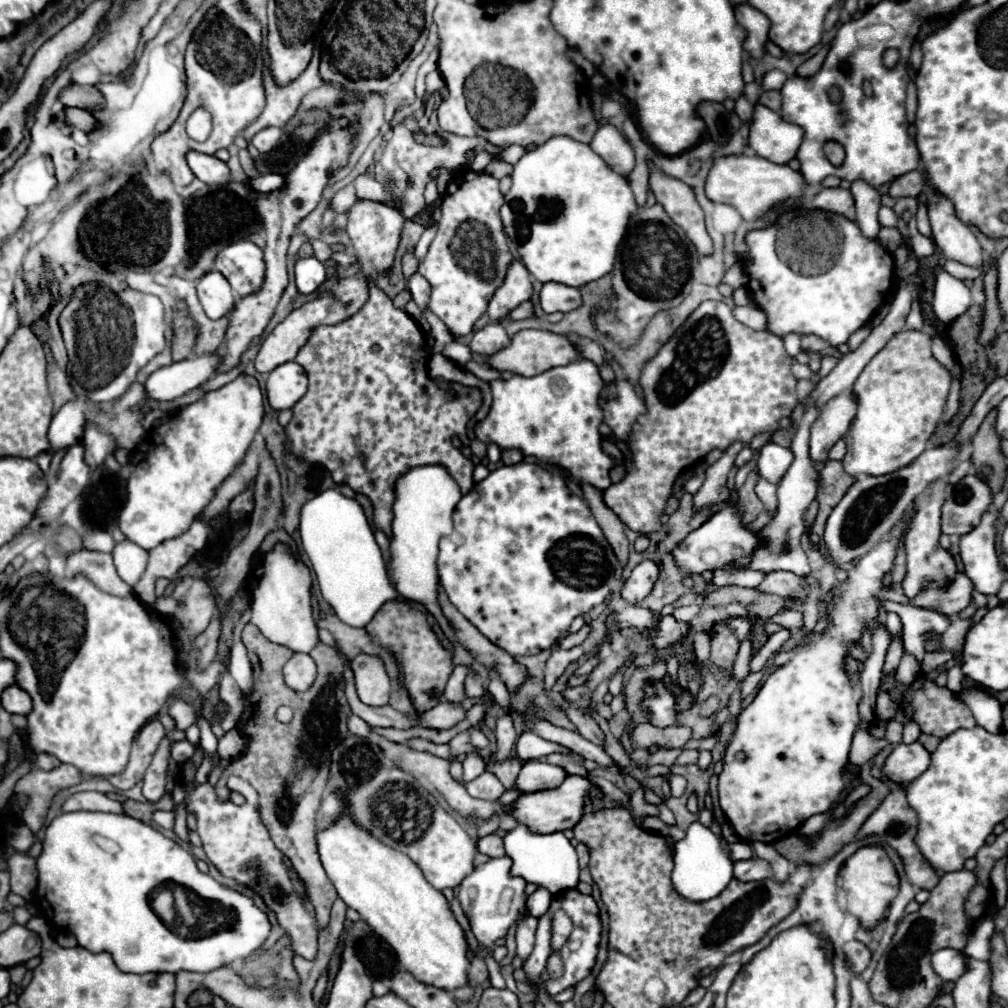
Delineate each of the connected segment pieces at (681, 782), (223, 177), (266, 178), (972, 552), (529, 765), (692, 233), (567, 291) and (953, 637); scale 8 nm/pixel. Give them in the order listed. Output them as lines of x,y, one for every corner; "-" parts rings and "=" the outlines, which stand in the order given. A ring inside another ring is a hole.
670,774
668,780
670,780
670,792
672,792
672,796
676,796
676,798
682,796
684,790
686,790
686,778
676,776
676,774
=
188,152
188,166
194,172
194,176
198,180
202,180
204,184
212,186
224,186
230,182
230,168
226,166
226,162
218,160
216,156
208,156
208,154
200,154
200,152
=
264,174
264,176
250,180
248,184
256,192
274,192
274,190
280,190
286,184
286,176
284,174
=
986,510
982,514
982,522
960,538
960,558
964,562
966,576
982,594
996,594
1004,582
1000,558
996,552
994,524
998,518
998,510
=
530,760
522,766
520,776
516,780
516,788
522,792
538,792
538,790
552,790
558,788
568,772
560,766
540,762
540,760
=
654,166
650,172
650,190
654,192
658,204
664,208
670,220
676,226
680,226
684,234
690,238
696,252
700,256
710,256
714,248
712,238
706,232
704,212
692,196
692,188
680,184
680,180
664,176
664,172
660,172
660,168
=
546,282
540,292
540,304
546,314
570,312
582,306
582,294
578,288
558,284
558,282
=
954,618
952,624
948,626
948,630
942,634
940,650
946,652
946,650
952,650
952,648
960,648
964,644
964,636
968,632
968,626
970,626
970,620

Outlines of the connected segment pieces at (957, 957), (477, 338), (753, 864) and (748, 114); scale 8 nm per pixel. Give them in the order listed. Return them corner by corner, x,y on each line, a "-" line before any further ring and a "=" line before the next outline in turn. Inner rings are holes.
944,948
932,954
932,966
942,980
958,980
966,972
966,954
960,950
=
488,324
482,330
474,332
474,338
470,342
470,348
474,354
480,356
492,356
500,350
504,350
510,344
510,338
502,324
=
750,858
750,860
742,860
742,862
734,864
734,878
742,880
742,882
764,880
768,876
774,876
774,872
772,872
770,864
760,858
=
742,96
740,100
736,100
736,114
742,122
750,122
752,120
752,114
754,114
754,106

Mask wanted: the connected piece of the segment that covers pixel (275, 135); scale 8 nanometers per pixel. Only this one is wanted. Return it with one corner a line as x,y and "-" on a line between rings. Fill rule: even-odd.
264,128
260,130
254,138
252,138
252,144
262,152
262,154
270,154
276,144
280,140
280,128

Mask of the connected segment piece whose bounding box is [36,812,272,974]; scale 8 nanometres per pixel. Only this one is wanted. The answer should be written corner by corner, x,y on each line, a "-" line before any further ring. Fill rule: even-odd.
70,812
60,814
46,828
44,850
38,858
38,904
42,912
60,928
74,932
78,944
94,954
108,952
114,958
114,964
122,972
146,974
146,972
212,972
222,966
230,966
236,960
248,958
254,954
270,934
268,914
262,912
252,898
218,884
210,874
202,874
196,866
194,856
184,850
174,840
162,836
148,824
134,820
130,816
102,814
102,812
-
168,882
180,884
184,888
196,890
196,894
208,902
220,904
234,914
234,924
226,930
214,930
212,934
188,932
174,934
164,926
164,922
152,912
150,896
154,890
166,886

